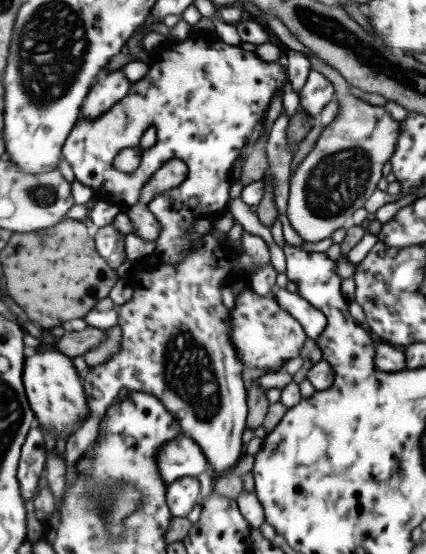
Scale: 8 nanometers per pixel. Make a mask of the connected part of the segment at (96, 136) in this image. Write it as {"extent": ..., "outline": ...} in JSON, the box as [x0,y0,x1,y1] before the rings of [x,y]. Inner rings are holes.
{"extent":[64,34,286,266],"outline":[[[216,34],[209,36],[193,36],[169,46],[165,42],[155,48],[155,59],[147,64],[145,75],[135,81],[130,91],[114,107],[104,111],[95,120],[80,118],[78,126],[70,132],[70,138],[64,147],[64,158],[72,167],[75,177],[81,184],[93,190],[96,201],[110,202],[118,206],[131,206],[139,201],[141,189],[150,178],[172,158],[184,162],[187,172],[183,182],[169,190],[155,195],[146,202],[148,211],[155,217],[161,227],[155,240],[153,253],[172,266],[188,255],[194,248],[195,241],[185,241],[185,233],[191,224],[197,220],[209,220],[211,224],[225,213],[227,201],[230,199],[231,180],[230,169],[235,167],[240,148],[247,142],[252,127],[260,118],[265,108],[268,108],[271,97],[276,91],[283,92],[286,69],[282,60],[267,63],[261,61],[253,51],[241,49],[238,45],[225,44]],[[155,128],[154,143],[143,148],[143,136]],[[123,148],[140,150],[139,163],[130,173],[117,171],[111,167],[113,158]]]}

